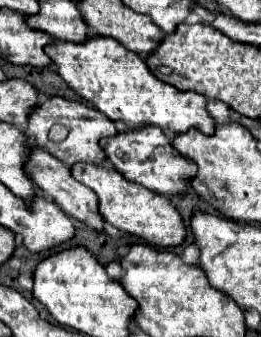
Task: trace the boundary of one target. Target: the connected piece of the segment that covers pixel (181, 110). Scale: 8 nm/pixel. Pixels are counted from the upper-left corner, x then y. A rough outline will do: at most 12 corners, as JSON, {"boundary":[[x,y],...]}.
{"boundary":[[107,36],[45,46],[111,120],[215,128],[205,96],[155,78]]}

